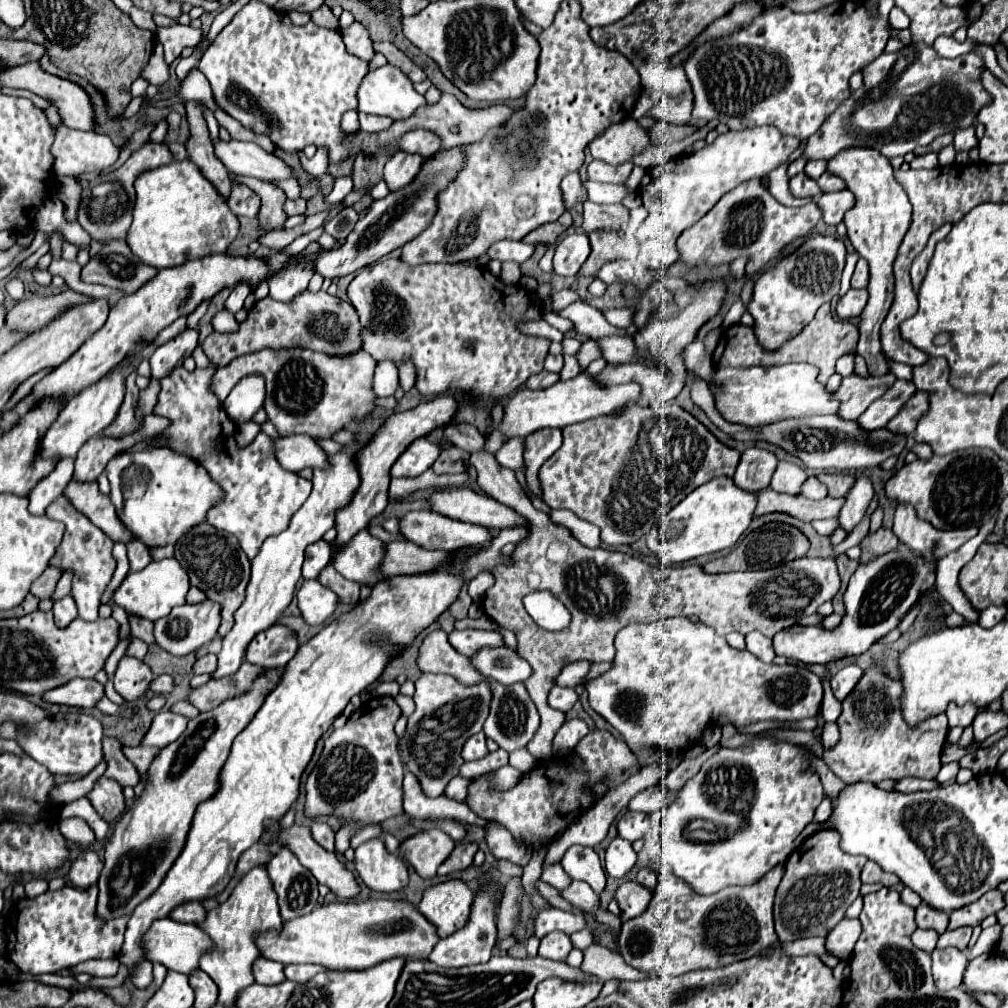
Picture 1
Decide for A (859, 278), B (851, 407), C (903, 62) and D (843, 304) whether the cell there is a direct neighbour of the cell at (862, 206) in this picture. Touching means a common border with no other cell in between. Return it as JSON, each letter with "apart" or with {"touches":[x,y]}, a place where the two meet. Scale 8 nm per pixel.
{"A":{"touches":[868,270]},"B":{"touches":[879,374]},"C":{"touches":[862,146]},"D":{"touches":[866,303]}}

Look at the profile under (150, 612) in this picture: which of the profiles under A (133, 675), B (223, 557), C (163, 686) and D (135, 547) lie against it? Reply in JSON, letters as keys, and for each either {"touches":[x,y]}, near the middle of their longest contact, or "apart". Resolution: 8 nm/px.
{"A":"apart","B":{"touches":[183,569]},"C":"apart","D":{"touches":[140,569]}}

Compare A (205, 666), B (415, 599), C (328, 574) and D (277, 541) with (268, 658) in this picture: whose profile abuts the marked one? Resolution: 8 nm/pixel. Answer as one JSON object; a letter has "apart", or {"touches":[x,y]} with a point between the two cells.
{"A":"apart","B":{"touches":[291,659]},"C":"apart","D":{"touches":[254,637]}}

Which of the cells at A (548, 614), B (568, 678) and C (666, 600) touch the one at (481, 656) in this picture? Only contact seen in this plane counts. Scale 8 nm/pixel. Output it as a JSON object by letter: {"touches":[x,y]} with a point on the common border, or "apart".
{"A":"apart","B":"apart","C":{"touches":[528,662]}}

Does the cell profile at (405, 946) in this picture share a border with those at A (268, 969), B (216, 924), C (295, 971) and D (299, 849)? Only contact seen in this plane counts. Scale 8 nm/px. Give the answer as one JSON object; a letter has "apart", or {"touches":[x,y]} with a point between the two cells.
{"A":{"touches":[273,959]},"B":{"touches":[263,932]},"C":{"touches":[308,963]},"D":{"touches":[345,900]}}

